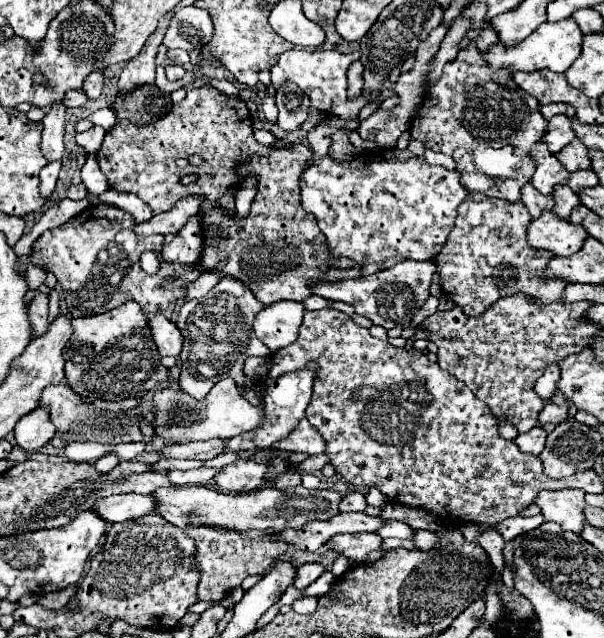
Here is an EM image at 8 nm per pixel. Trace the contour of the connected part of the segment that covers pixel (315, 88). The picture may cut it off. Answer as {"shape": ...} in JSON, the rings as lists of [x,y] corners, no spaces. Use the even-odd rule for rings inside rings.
{"shape":[[[292,49],[292,51],[286,51],[280,55],[278,63],[270,69],[272,73],[272,83],[274,87],[278,87],[282,81],[290,79],[294,81],[308,97],[310,97],[310,105],[318,111],[324,111],[328,115],[336,115],[344,121],[348,119],[356,119],[360,109],[364,105],[368,105],[372,99],[376,99],[378,93],[370,93],[370,95],[364,95],[364,97],[358,97],[358,99],[348,99],[346,97],[346,71],[350,67],[352,61],[360,59],[360,51],[354,51],[354,53],[338,53],[338,51],[320,51],[320,49],[314,49],[314,51],[306,51],[306,49]]]}

